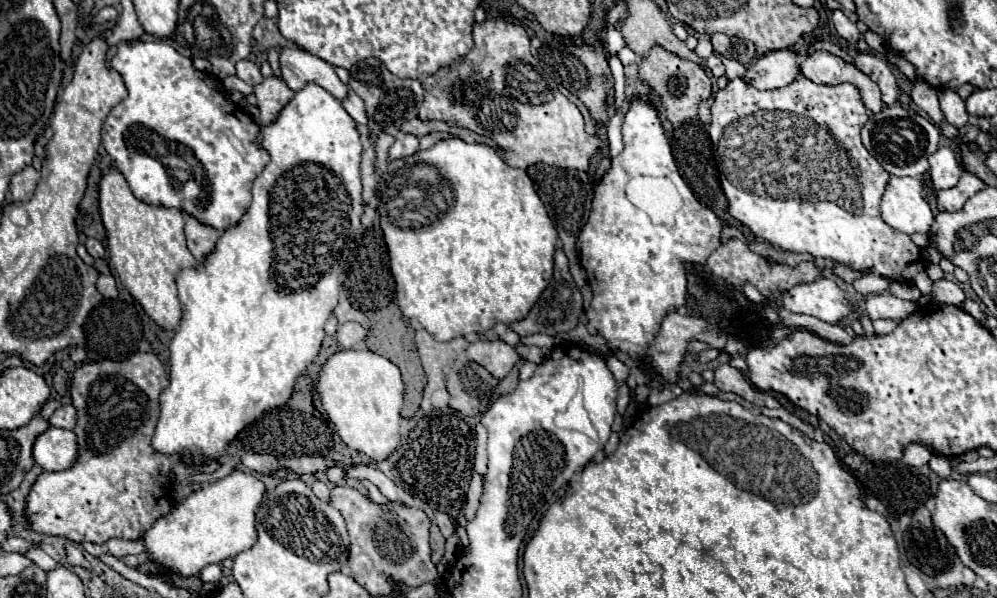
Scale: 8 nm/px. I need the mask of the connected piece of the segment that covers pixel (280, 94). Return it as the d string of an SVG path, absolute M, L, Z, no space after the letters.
M272 74L254 88L254 94L258 98L260 124L268 124L276 118L276 114L284 108L284 104L294 96L294 90L290 90L282 78L276 78Z

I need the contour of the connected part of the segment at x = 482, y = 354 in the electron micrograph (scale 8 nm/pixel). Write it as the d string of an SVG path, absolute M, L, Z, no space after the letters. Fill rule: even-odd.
M474 340L468 348L466 348L466 356L472 362L478 362L480 366L484 366L494 378L504 378L514 362L518 360L516 350L506 344L506 342L482 342L482 340Z

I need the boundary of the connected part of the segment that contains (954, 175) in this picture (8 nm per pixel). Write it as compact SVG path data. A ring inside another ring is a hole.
M948 146L938 148L932 154L932 158L928 158L928 162L930 162L932 186L936 192L956 186L956 182L960 180L960 174L962 174L962 166L952 148L948 148Z

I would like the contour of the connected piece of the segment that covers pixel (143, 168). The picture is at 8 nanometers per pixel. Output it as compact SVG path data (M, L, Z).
M120 42L110 68L122 76L128 98L108 114L102 126L102 144L136 198L148 204L180 208L220 232L236 224L250 204L254 180L270 160L268 152L258 146L258 126L254 120L240 106L230 104L220 84L210 74L198 72L192 60L182 56L170 42Z

